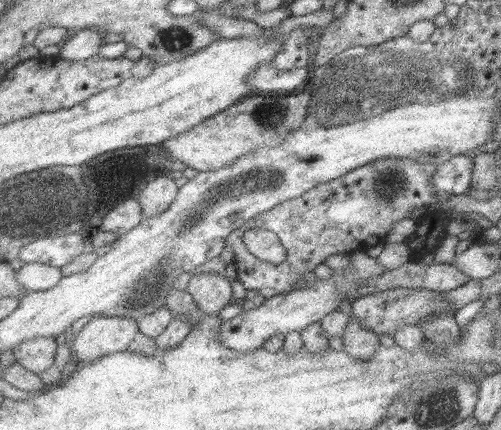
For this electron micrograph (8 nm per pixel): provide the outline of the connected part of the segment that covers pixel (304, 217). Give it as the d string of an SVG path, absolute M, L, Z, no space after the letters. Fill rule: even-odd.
M412 158L377 159L249 219L226 240L226 246L235 249L239 280L247 290L258 290L270 299L305 285L304 272L315 270L333 254L351 254L377 246L385 236L391 234L399 220L411 217L413 208L429 210L437 201L439 192L434 185L437 169L436 164ZM251 228L266 228L276 232L288 250L285 262L276 265L255 256L244 241L244 234Z

